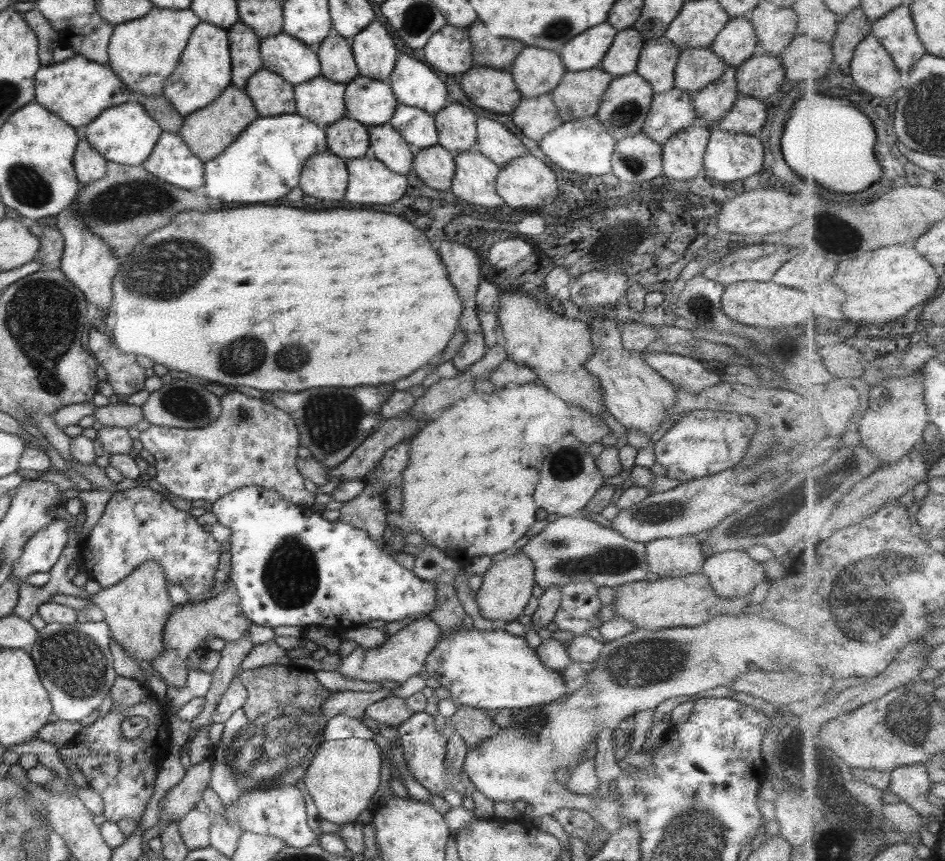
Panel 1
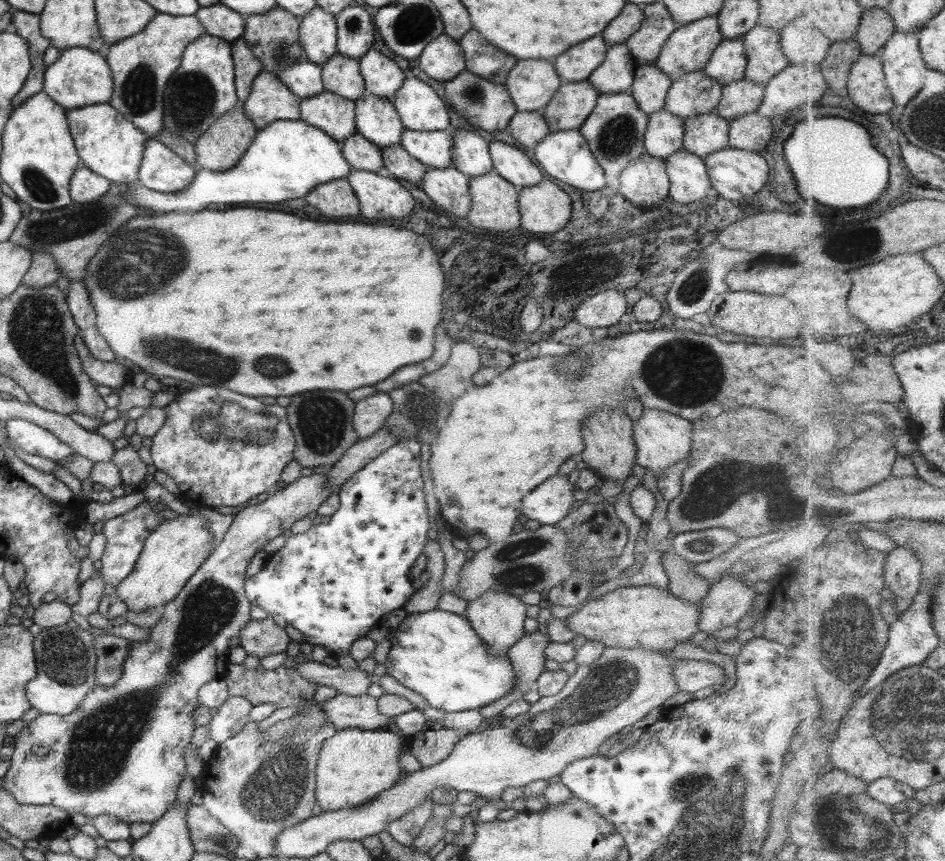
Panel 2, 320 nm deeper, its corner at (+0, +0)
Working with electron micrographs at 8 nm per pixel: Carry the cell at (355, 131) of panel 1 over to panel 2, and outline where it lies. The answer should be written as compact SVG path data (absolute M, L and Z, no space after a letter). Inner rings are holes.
M356 132L343 140L343 158L355 170L376 173L382 166L381 149Z

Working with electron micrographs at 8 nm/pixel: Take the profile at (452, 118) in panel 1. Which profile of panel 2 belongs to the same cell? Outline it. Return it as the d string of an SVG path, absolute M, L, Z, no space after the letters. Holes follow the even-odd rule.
M465 129L452 133L451 160L450 166L468 178L481 176L493 170L488 142L477 132Z

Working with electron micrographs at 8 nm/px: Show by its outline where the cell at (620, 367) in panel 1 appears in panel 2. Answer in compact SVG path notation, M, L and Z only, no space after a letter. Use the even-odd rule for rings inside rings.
M643 410L637 421L631 422L632 440L635 446L635 462L649 470L653 477L659 477L672 464L686 460L690 454L692 424L679 416L663 410Z

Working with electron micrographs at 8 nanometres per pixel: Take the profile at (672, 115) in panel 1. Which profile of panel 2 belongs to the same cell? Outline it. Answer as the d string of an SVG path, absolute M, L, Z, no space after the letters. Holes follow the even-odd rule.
M664 109L648 115L642 140L644 152L665 159L682 148L683 119Z

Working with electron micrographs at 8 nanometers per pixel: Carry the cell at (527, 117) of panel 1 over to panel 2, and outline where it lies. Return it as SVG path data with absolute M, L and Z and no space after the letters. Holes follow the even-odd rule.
M517 111L509 121L505 130L525 148L534 146L547 136L548 126L544 118L535 111Z

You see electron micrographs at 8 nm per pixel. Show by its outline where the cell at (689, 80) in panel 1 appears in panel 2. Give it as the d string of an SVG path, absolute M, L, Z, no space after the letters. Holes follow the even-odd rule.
M704 71L688 72L672 82L663 109L683 120L707 114L718 105L721 88Z

